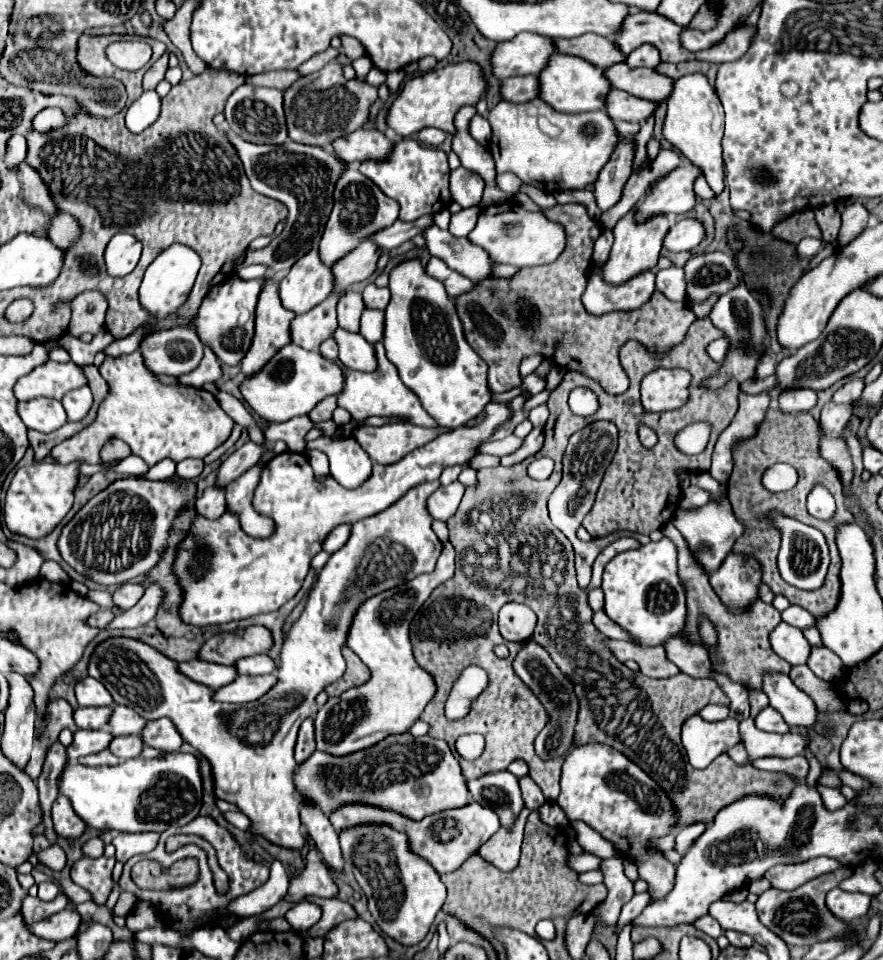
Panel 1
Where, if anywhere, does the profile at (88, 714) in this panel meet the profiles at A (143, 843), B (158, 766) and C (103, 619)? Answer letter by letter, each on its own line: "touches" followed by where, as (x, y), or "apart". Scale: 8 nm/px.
A: apart
B: apart
C: apart

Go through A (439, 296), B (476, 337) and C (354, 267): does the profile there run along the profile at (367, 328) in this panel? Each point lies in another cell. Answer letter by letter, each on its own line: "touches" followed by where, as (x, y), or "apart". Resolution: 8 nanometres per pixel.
A: touches (384, 324)
B: apart
C: apart

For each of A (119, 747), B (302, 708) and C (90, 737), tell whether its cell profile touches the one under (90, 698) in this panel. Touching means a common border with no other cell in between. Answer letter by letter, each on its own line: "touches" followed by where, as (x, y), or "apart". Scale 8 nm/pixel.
A: apart
B: touches (103, 686)
C: apart

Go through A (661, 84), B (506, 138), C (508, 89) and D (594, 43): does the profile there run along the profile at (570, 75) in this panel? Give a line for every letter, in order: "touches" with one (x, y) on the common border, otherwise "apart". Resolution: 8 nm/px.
A: touches (606, 78)
B: touches (568, 112)
C: touches (538, 86)
D: touches (581, 58)

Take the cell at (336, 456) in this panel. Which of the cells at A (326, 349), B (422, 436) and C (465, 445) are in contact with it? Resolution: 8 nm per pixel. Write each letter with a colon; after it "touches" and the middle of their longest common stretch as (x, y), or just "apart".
A: apart
B: touches (362, 448)
C: touches (353, 487)

